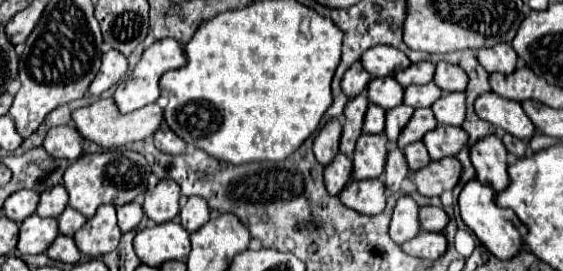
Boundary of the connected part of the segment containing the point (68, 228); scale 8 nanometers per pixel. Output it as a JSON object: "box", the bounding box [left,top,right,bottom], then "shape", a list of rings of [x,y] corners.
{"box":[57,206,87,236],"shape":[[[71,206],[65,208],[65,212],[57,220],[59,220],[59,232],[65,236],[73,236],[75,230],[79,230],[87,222],[87,218],[81,212],[73,210]]]}

